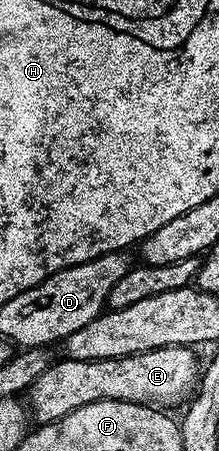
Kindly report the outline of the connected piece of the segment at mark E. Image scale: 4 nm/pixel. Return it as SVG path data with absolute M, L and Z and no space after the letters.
M159 348L113 360L60 358L28 387L26 407L37 425L49 424L90 402L129 400L149 406L183 405L195 393L202 375L192 348Z

